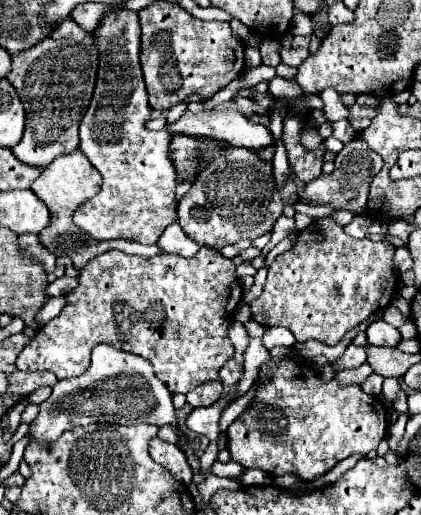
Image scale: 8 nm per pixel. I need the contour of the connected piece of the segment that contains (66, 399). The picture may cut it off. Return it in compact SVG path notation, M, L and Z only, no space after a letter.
M109 344L95 346L89 370L77 378L57 382L53 386L53 394L45 402L41 402L39 416L29 424L27 438L29 442L49 444L49 442L55 442L65 430L71 430L73 426L87 426L93 422L107 422L107 424L145 422L145 424L155 424L155 426L165 426L165 424L175 426L177 436L179 436L179 448L187 456L189 466L193 470L191 484L197 488L199 482L205 480L205 474L201 470L199 458L195 456L195 450L191 448L185 434L177 426L175 408L171 404L171 394L167 386L163 386L163 382L155 378L153 368L145 358L135 356L131 352L115 350Z

